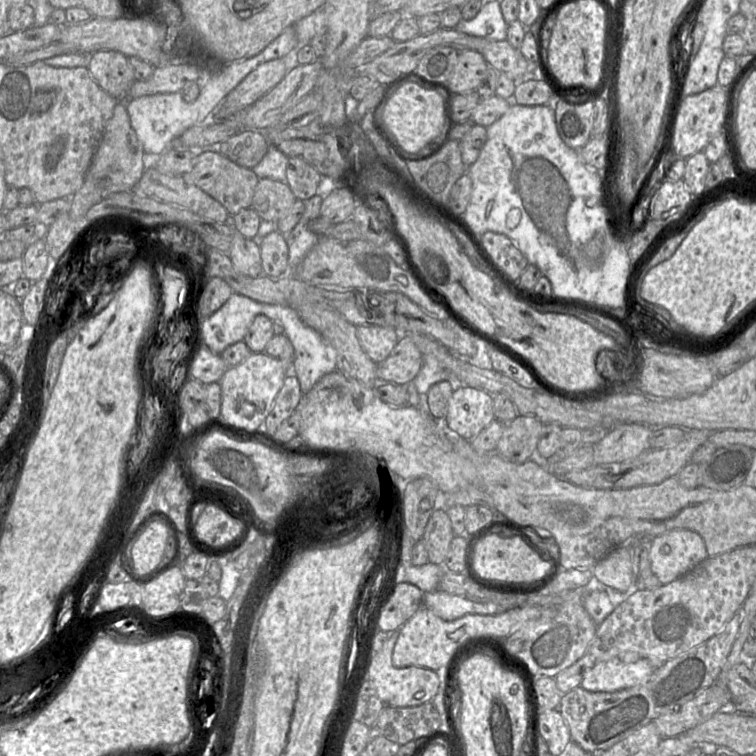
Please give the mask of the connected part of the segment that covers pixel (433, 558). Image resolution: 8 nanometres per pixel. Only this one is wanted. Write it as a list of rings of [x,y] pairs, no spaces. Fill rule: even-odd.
[[[435,510],[426,525],[422,536],[423,544],[428,553],[428,561],[441,565],[450,548],[454,532],[451,521],[445,510]]]

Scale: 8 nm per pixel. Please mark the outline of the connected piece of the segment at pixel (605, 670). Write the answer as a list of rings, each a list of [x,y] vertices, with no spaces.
[[[614,657],[597,662],[588,669],[583,675],[580,686],[588,691],[613,692],[646,682],[653,671],[654,667],[645,658],[625,663]]]

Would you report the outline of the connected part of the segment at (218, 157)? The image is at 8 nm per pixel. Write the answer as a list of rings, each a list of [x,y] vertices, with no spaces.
[[[197,150],[196,164],[182,178],[220,202],[231,216],[251,207],[254,191],[260,180],[252,169],[235,164],[220,152],[209,150]]]

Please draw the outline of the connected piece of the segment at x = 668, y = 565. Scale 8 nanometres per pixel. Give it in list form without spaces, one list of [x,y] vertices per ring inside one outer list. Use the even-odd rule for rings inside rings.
[[[674,529],[652,538],[649,550],[651,571],[665,585],[682,577],[707,559],[700,534],[689,529]]]

